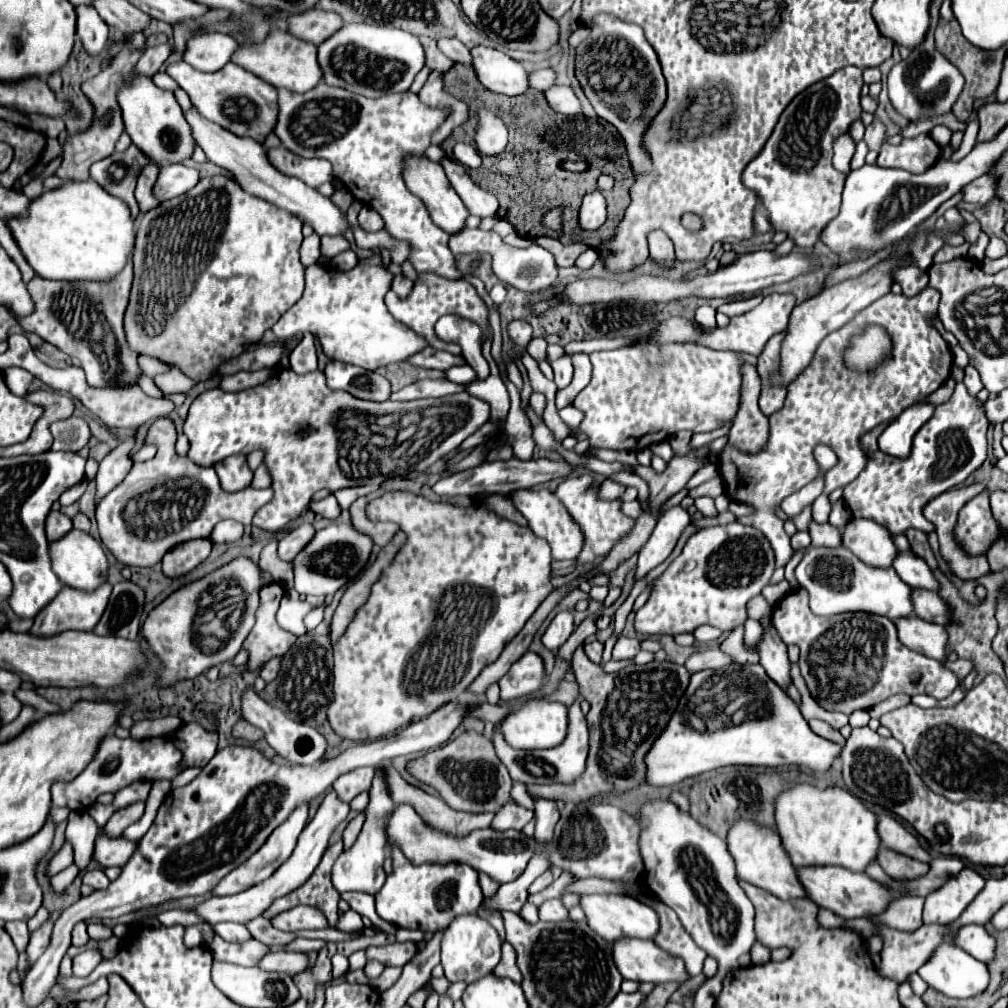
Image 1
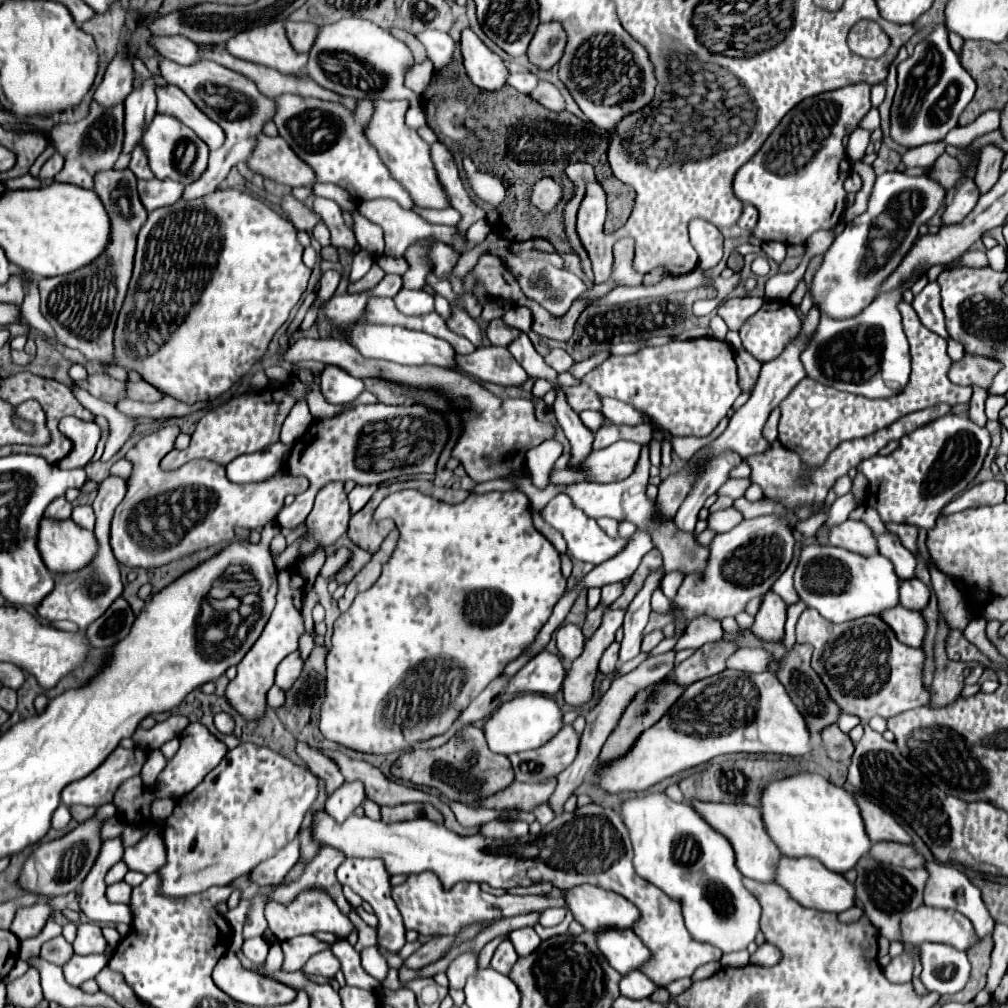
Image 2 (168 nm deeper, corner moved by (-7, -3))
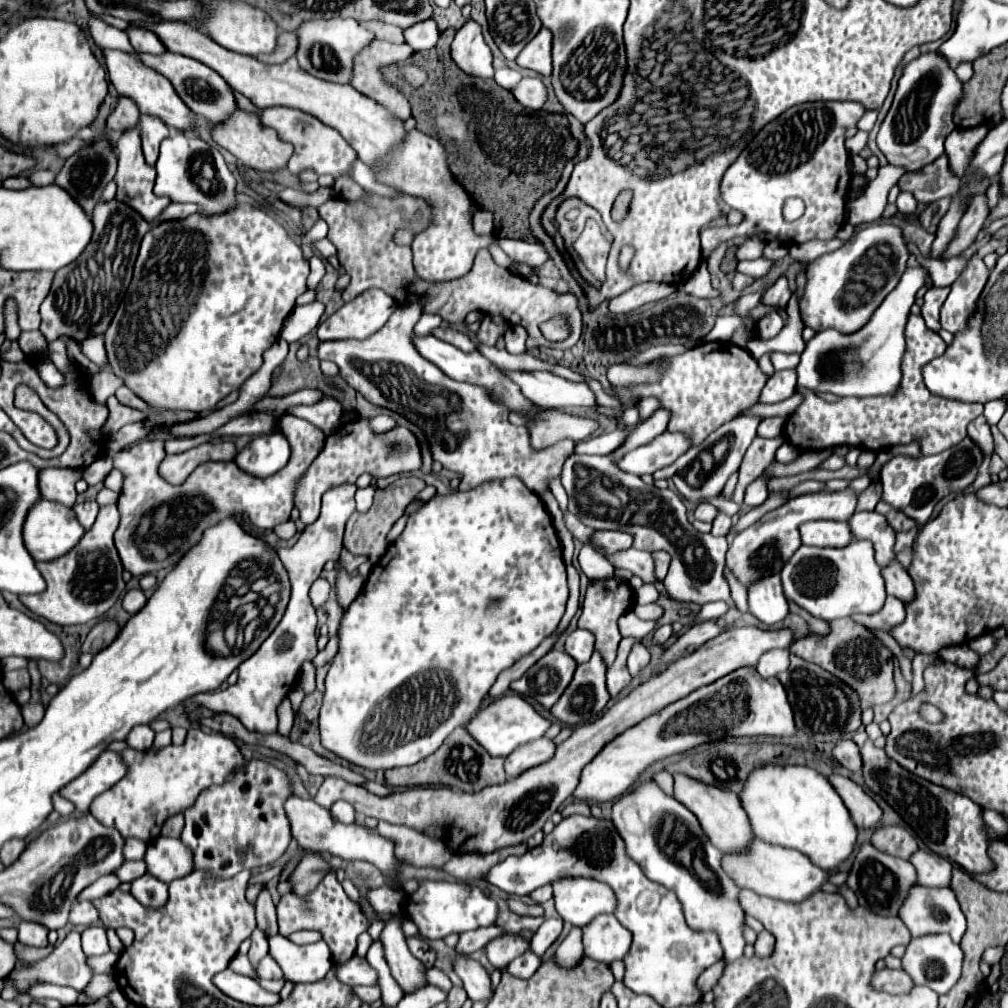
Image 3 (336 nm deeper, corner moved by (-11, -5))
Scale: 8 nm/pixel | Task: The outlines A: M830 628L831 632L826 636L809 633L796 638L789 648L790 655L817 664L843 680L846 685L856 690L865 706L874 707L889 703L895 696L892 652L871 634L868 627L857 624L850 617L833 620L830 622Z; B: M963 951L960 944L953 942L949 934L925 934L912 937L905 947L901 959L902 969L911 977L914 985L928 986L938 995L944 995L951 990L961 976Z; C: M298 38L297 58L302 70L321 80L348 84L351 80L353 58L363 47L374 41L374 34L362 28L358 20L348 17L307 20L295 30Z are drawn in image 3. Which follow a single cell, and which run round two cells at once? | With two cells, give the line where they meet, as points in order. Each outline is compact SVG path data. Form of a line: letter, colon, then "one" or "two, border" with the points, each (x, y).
A: one
B: one
C: one

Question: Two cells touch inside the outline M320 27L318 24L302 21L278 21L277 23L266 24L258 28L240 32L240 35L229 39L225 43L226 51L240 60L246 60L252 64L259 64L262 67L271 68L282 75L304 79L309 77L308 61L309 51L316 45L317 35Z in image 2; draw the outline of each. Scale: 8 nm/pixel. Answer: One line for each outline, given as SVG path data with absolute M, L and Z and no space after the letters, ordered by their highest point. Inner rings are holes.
M287 19L284 21L284 26L289 42L297 52L309 53L313 45L316 45L320 31L318 24Z
M284 21L266 24L258 28L250 29L246 32L240 32L240 35L229 39L225 43L226 51L240 60L246 60L252 64L259 64L262 67L271 68L282 75L304 79L309 77L308 73L308 53L297 52L289 42Z

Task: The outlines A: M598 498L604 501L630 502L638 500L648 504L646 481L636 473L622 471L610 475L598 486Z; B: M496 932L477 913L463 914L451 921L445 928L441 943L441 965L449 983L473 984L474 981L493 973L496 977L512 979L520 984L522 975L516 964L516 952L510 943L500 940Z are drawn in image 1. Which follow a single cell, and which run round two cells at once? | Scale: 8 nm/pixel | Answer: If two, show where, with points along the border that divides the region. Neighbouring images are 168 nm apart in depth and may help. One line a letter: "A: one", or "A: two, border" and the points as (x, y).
A: two, border (608, 478), (626, 485), (632, 485), (637, 492), (637, 499)
B: two, border (503, 941), (500, 946), (500, 959), (491, 970), (492, 972)

